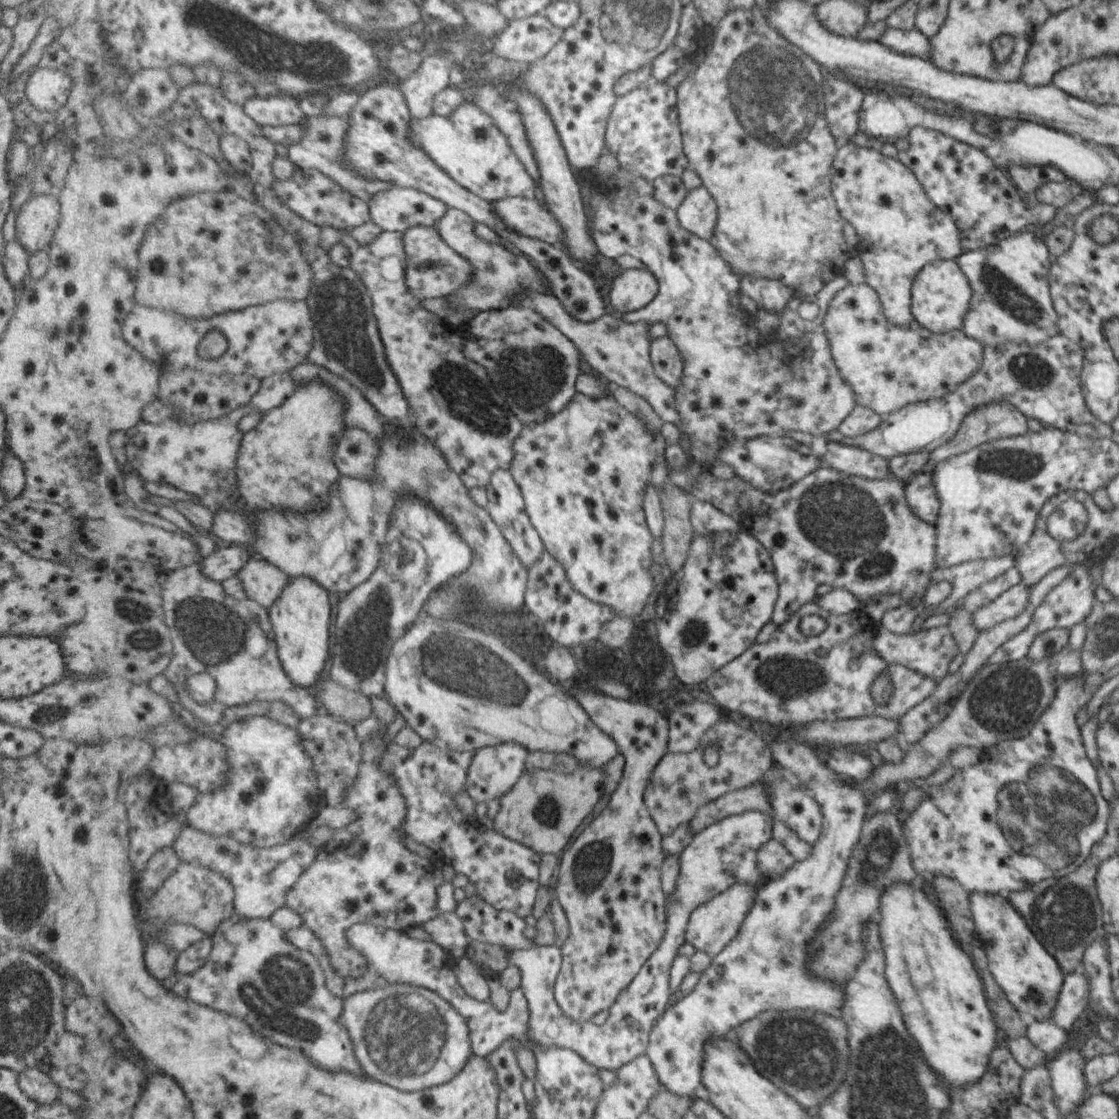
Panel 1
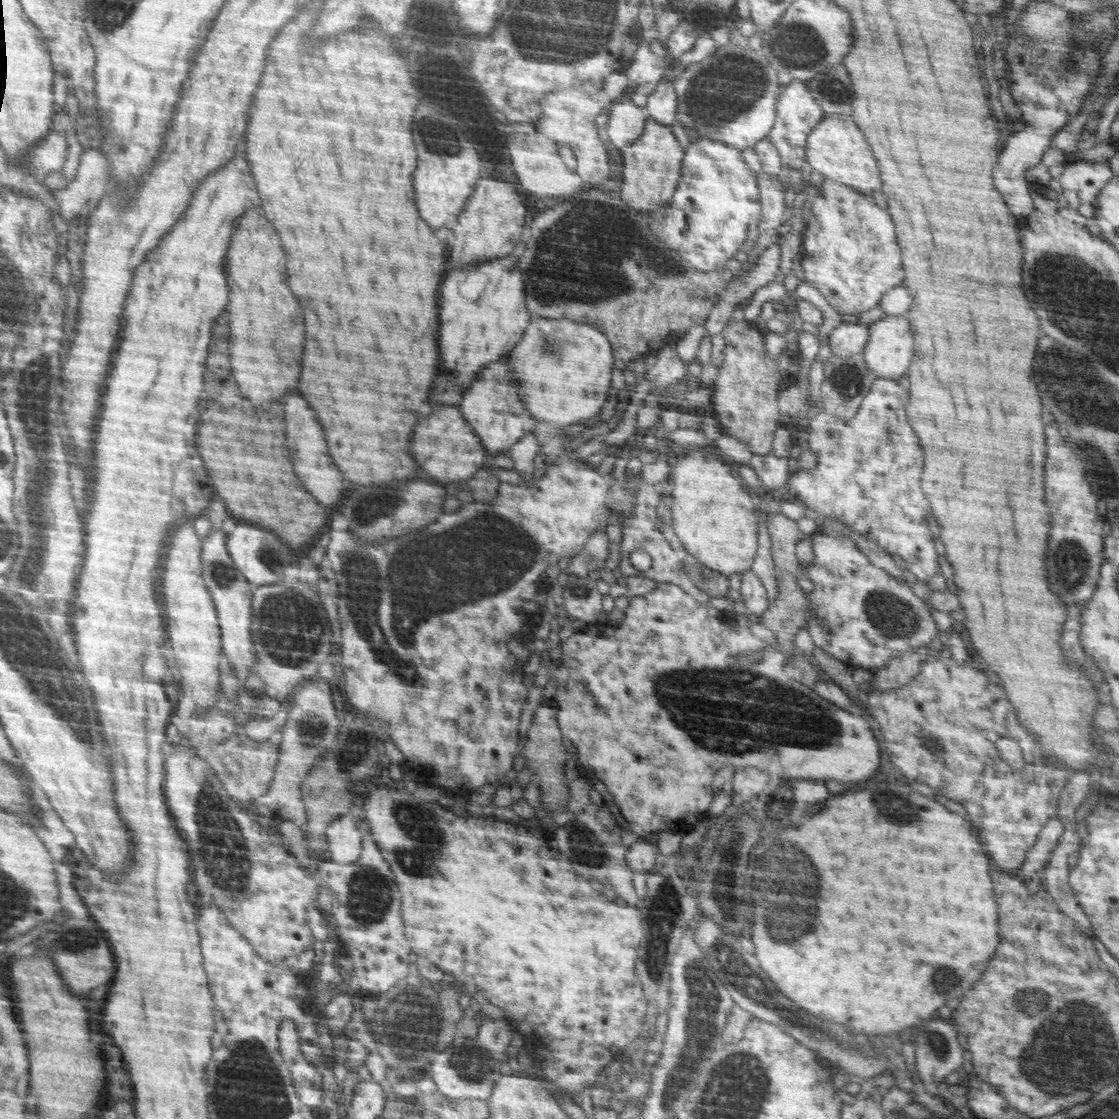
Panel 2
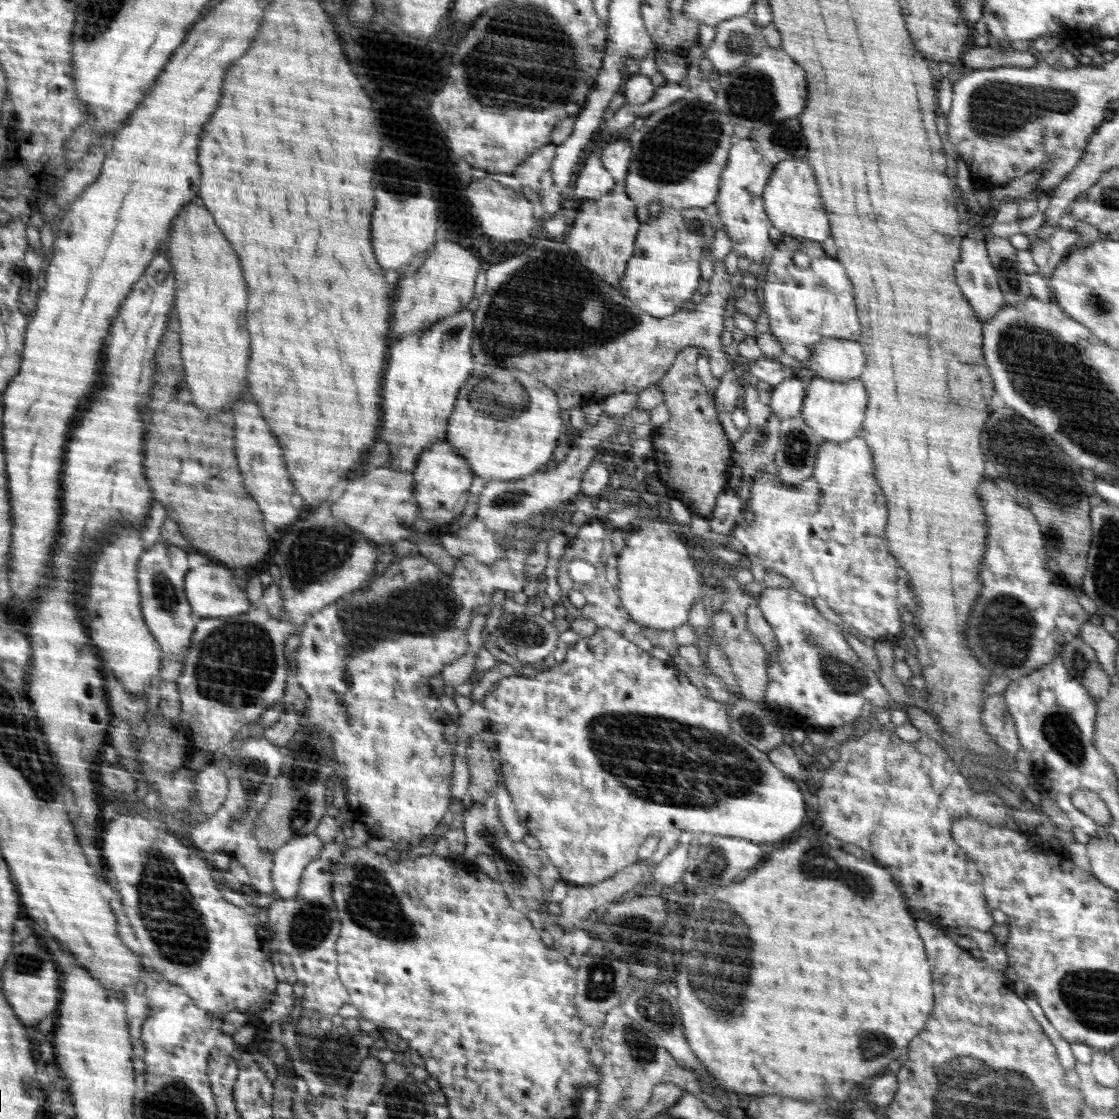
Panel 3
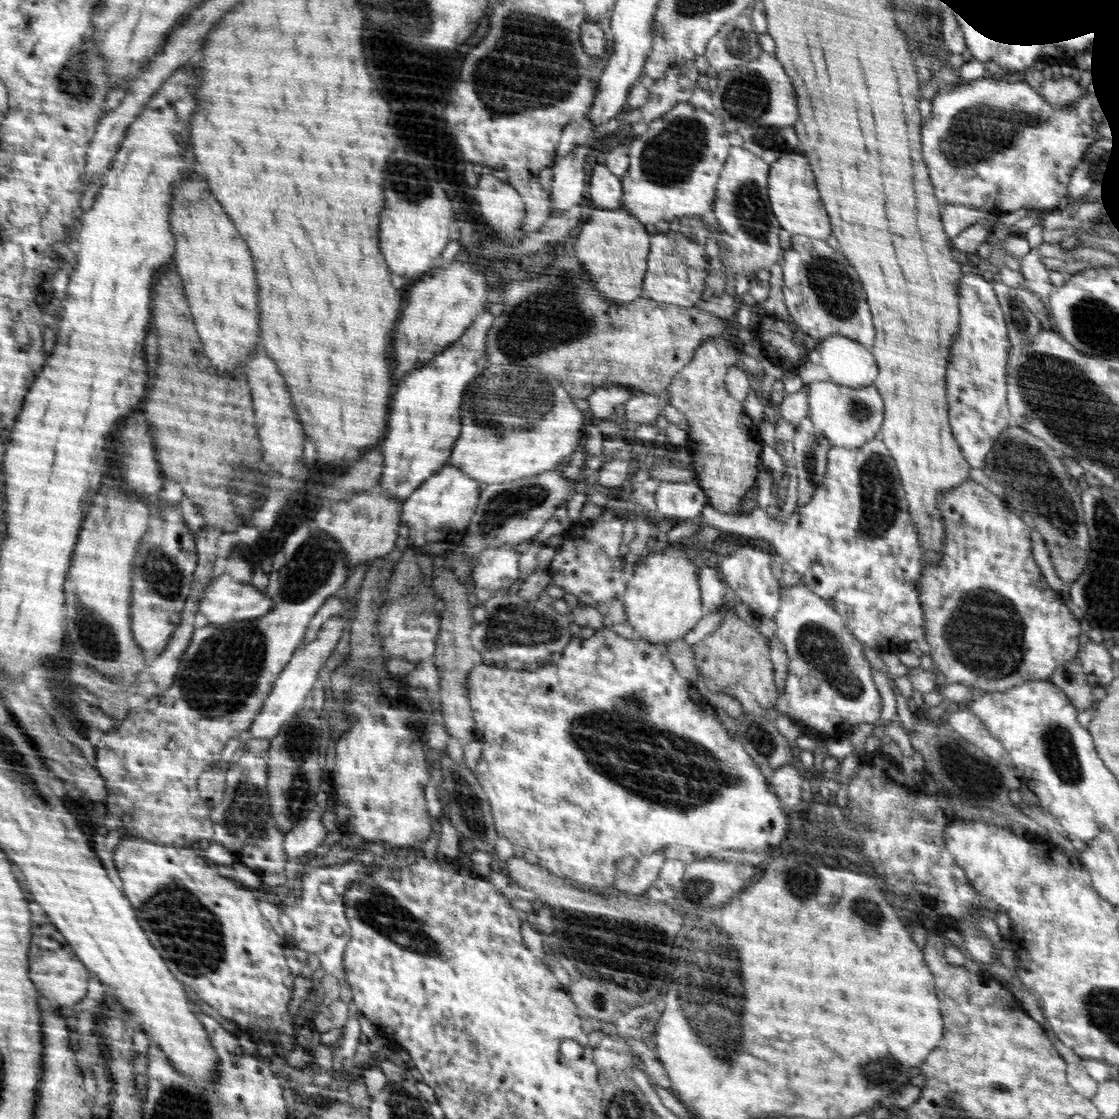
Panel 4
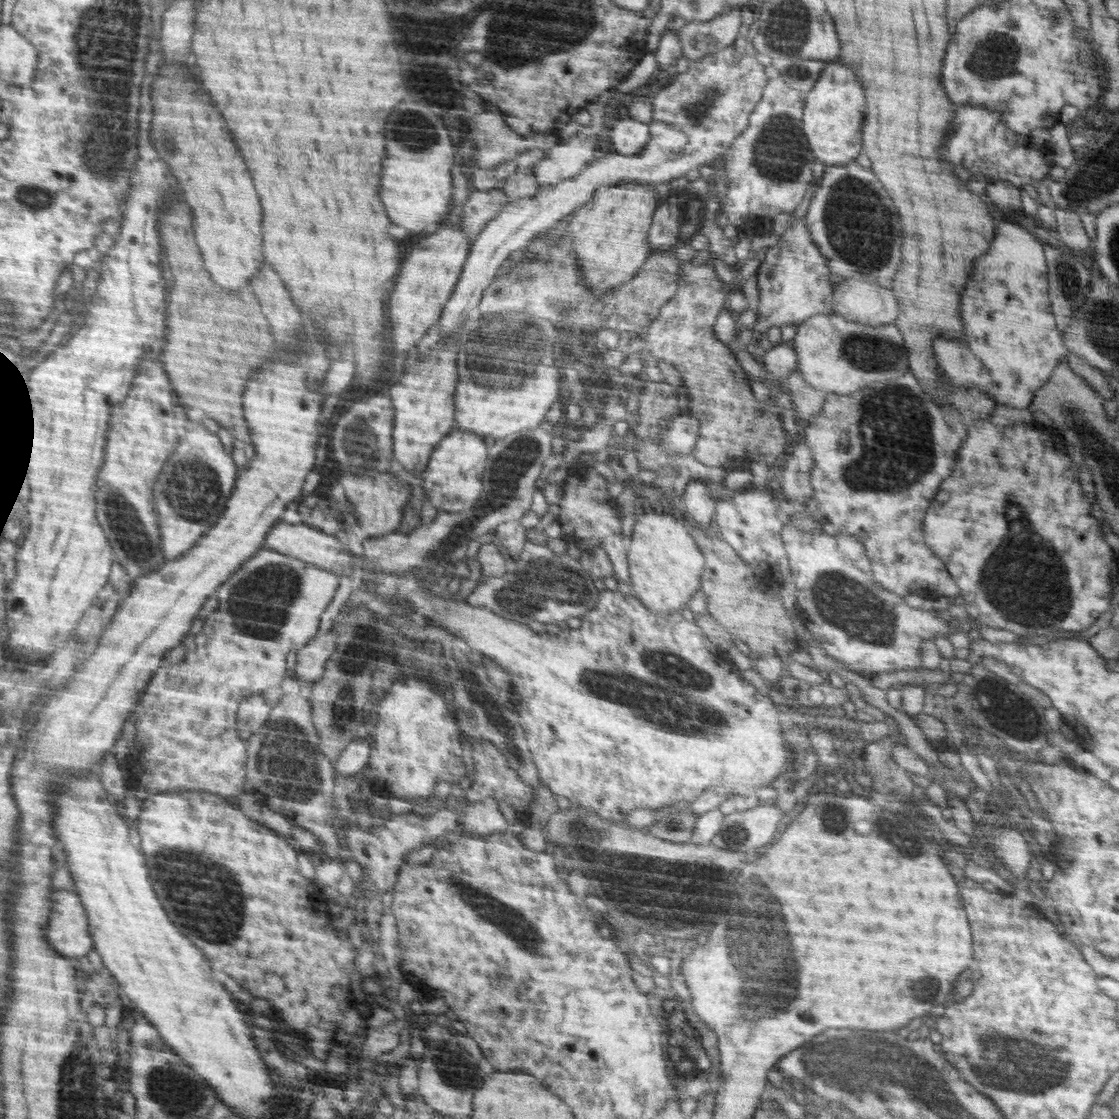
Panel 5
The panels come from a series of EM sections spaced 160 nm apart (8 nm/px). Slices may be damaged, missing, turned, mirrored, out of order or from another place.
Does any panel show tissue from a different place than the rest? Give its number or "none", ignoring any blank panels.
1

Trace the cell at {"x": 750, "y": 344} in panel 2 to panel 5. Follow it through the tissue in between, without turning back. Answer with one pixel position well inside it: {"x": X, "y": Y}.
{"x": 732, "y": 427}

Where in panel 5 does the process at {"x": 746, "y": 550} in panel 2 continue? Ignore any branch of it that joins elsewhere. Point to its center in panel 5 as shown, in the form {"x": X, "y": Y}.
{"x": 666, "y": 561}

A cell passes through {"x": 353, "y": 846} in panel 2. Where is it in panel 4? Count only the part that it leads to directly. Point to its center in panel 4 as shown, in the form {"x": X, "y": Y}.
{"x": 309, "y": 834}

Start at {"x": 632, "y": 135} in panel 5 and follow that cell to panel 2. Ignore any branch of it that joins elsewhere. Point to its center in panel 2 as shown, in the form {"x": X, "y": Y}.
{"x": 627, "y": 123}

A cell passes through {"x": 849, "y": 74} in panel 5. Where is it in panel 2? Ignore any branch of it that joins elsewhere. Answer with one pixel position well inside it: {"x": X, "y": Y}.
{"x": 837, "y": 148}

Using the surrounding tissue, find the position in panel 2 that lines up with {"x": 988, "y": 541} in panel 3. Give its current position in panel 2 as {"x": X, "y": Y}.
{"x": 1038, "y": 481}

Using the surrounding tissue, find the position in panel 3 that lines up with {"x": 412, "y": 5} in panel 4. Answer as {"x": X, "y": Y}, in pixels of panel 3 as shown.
{"x": 399, "y": 5}

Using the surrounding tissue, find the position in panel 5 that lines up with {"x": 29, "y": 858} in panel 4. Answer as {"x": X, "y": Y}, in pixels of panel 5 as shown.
{"x": 48, "y": 796}

